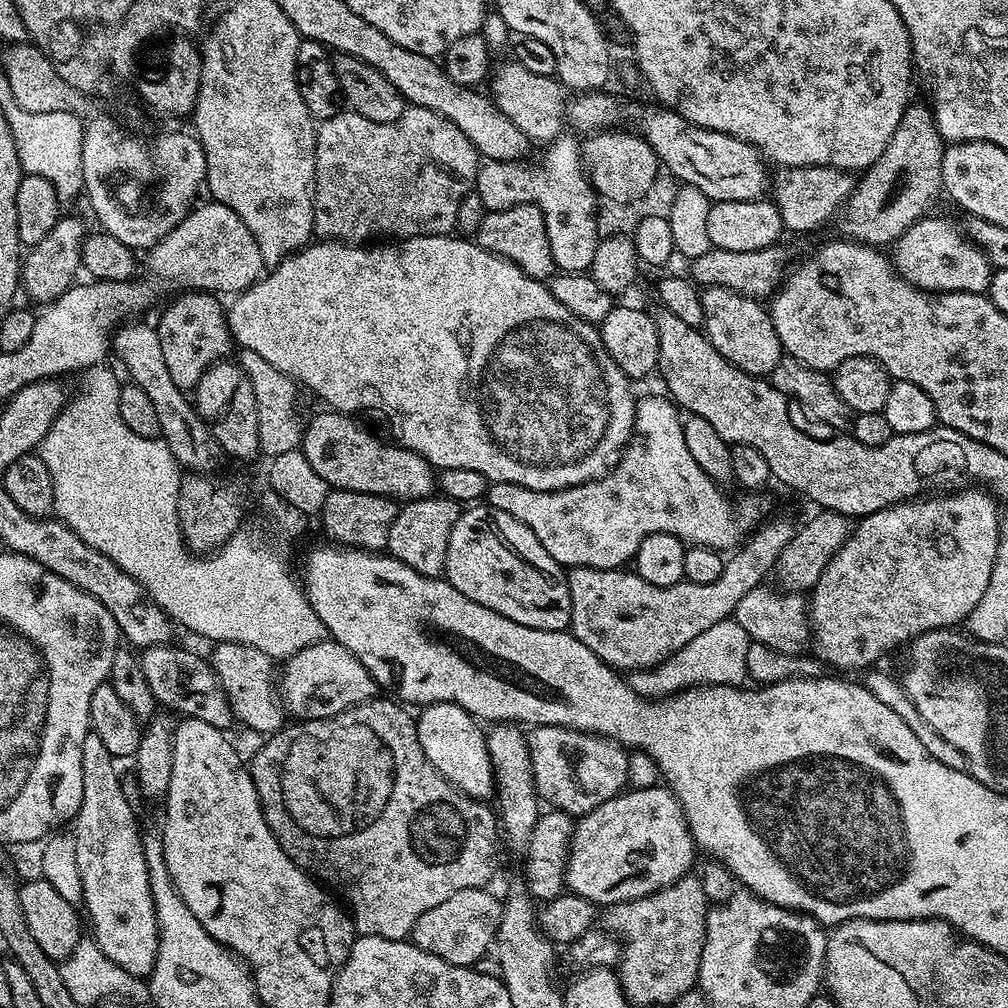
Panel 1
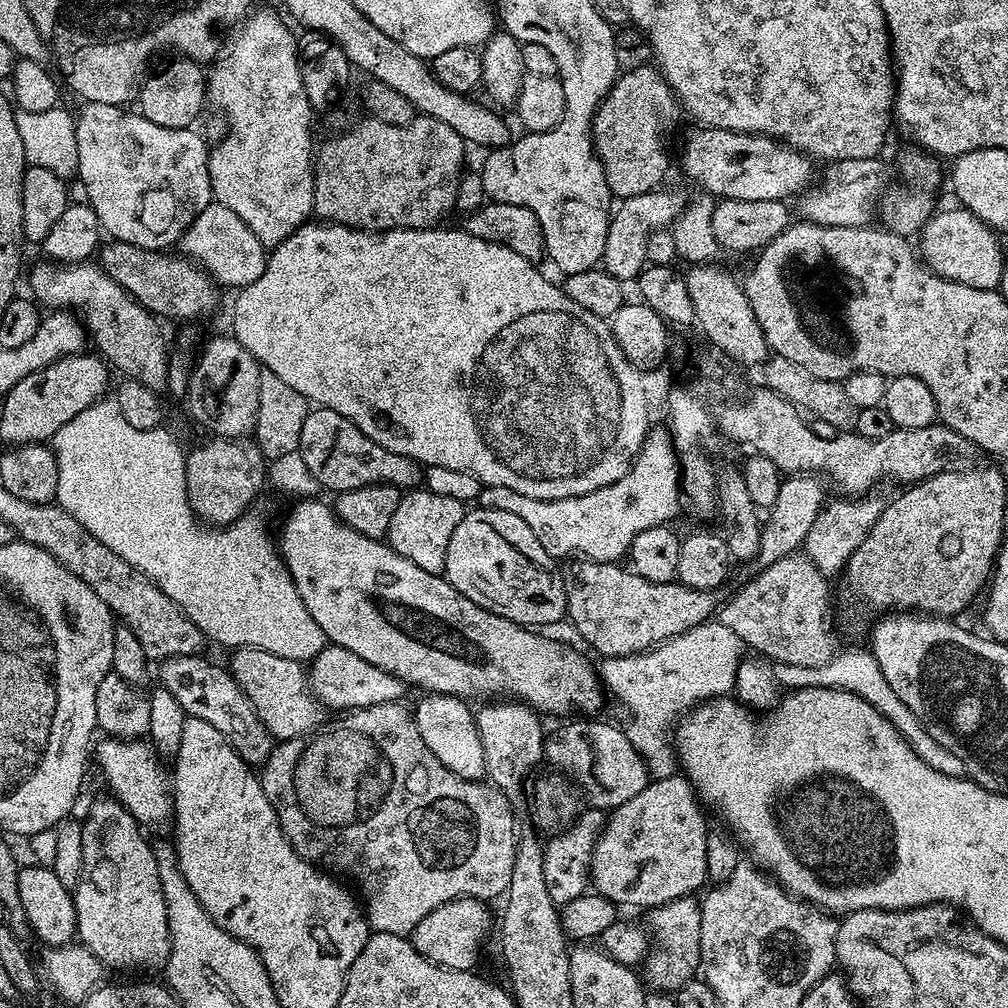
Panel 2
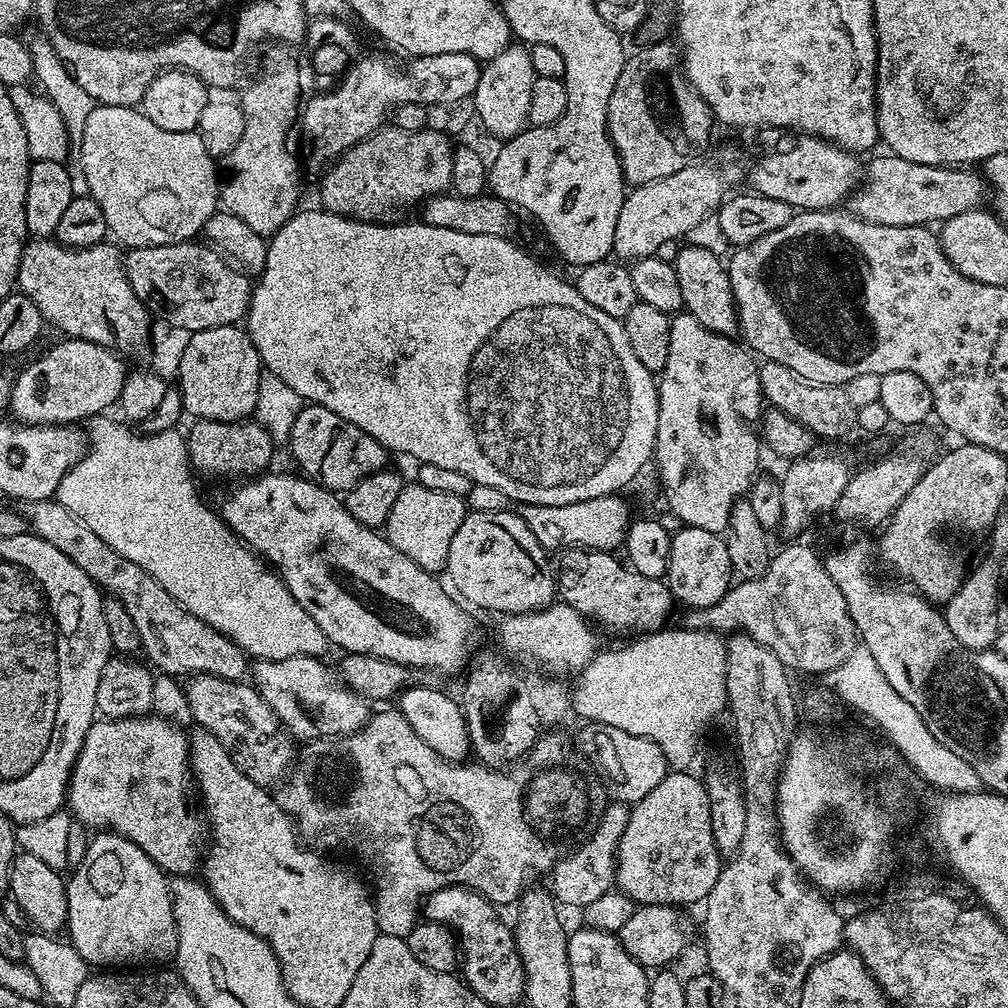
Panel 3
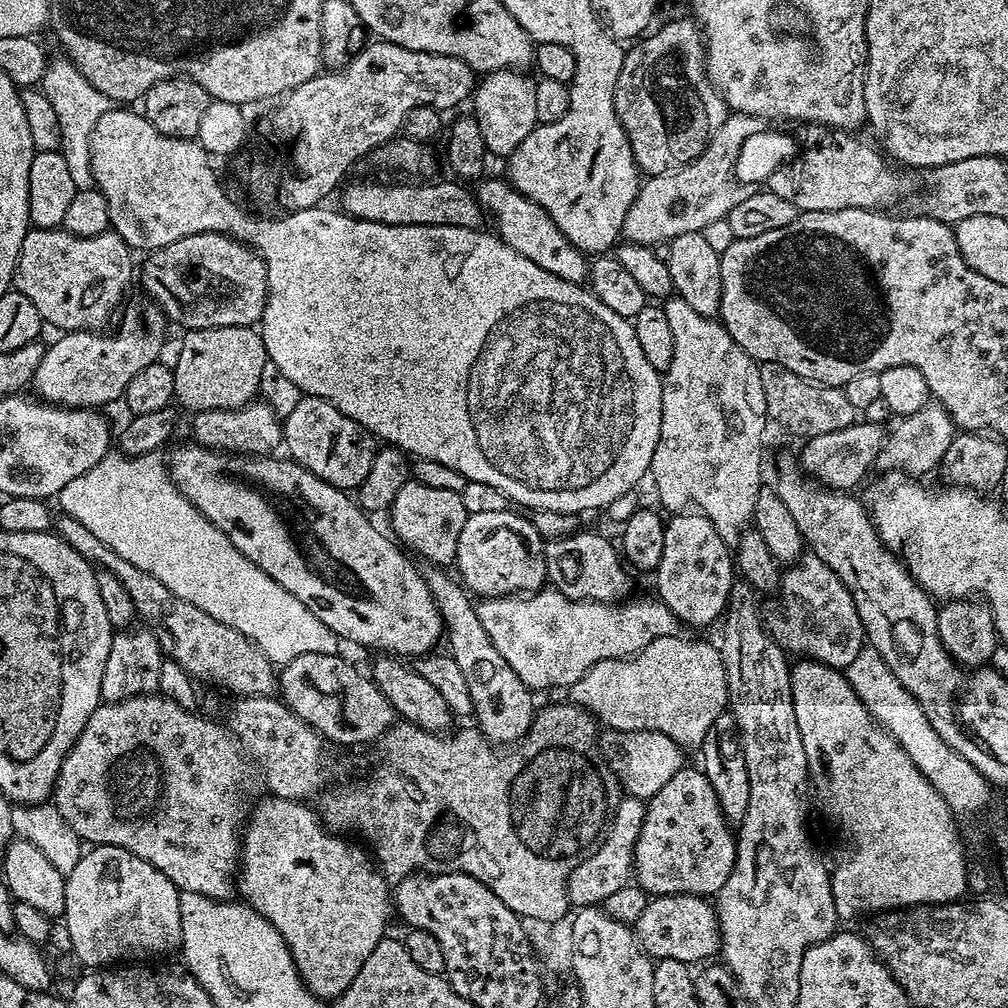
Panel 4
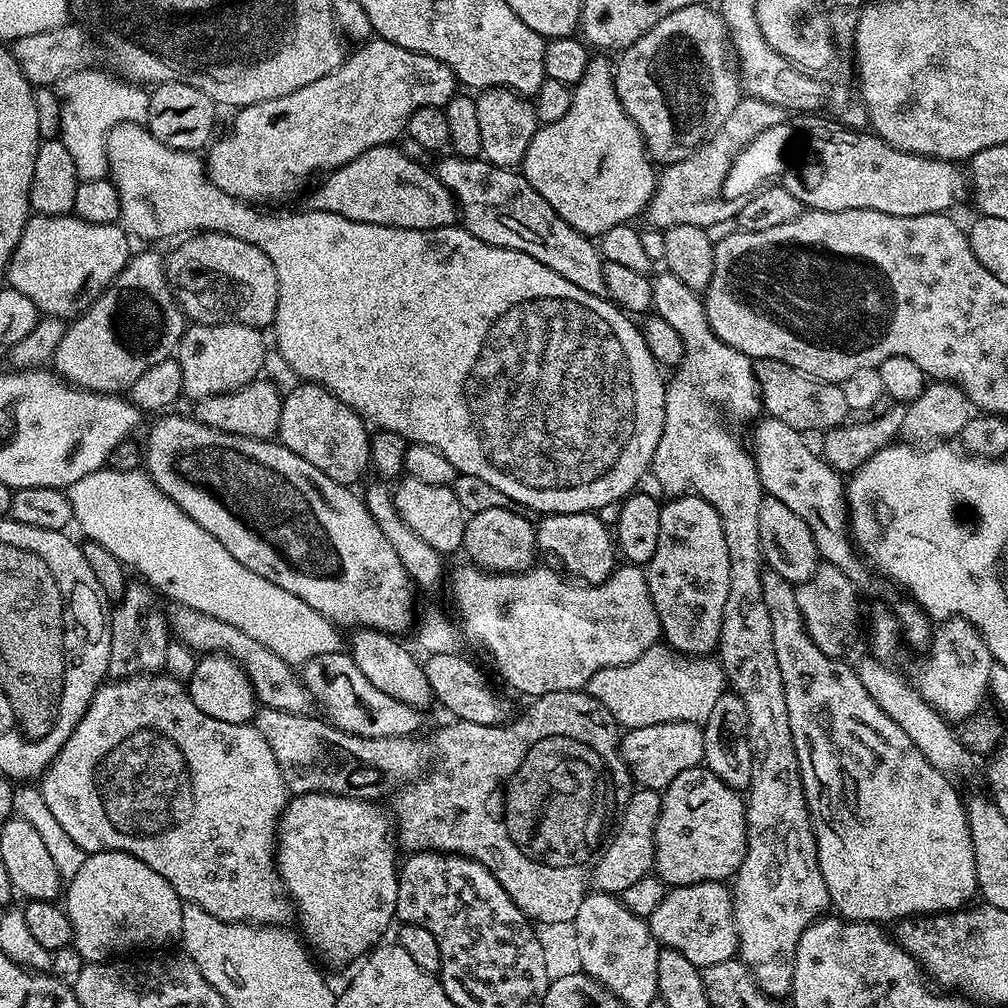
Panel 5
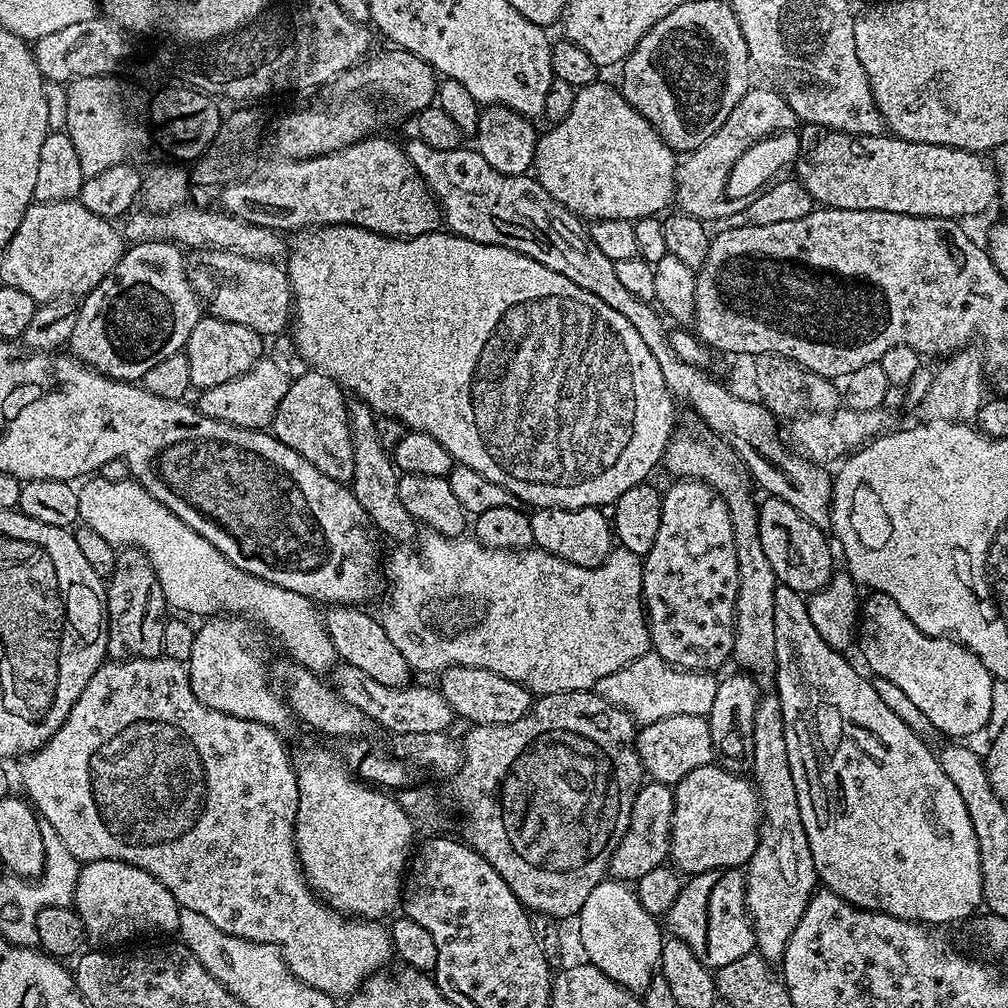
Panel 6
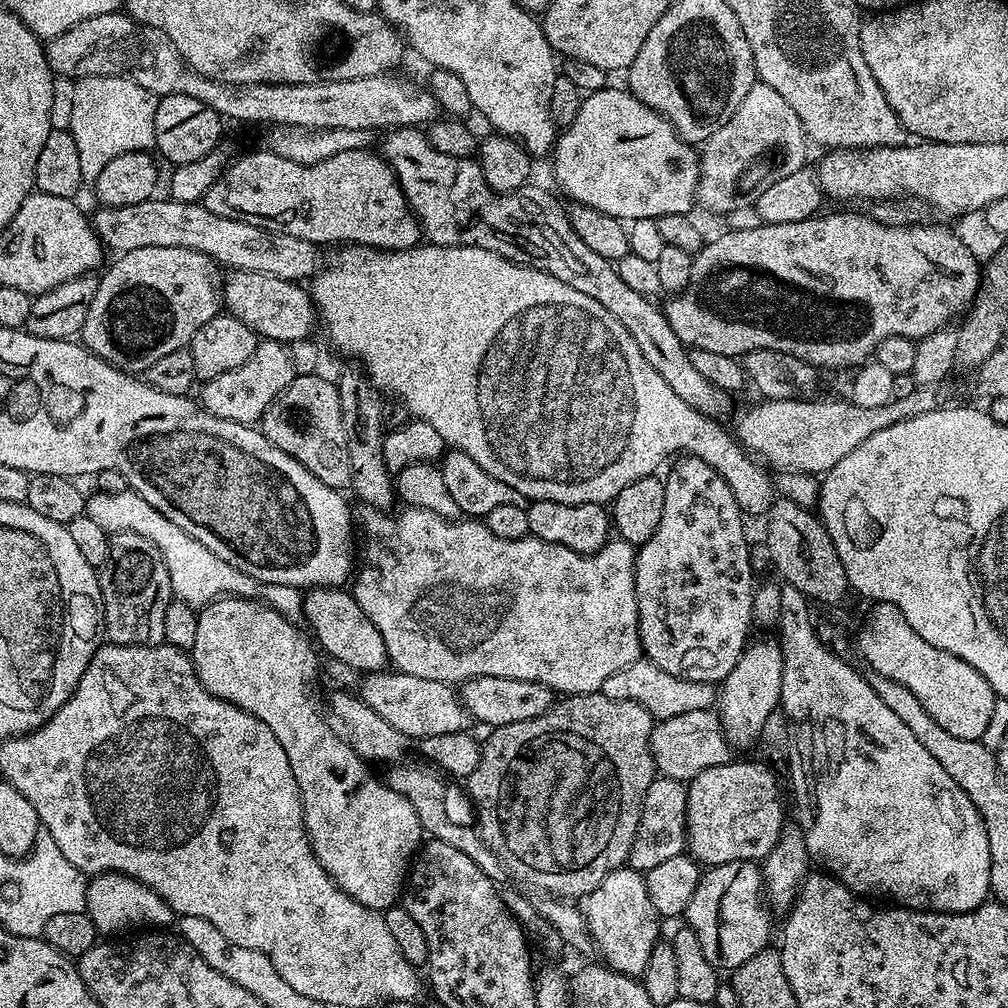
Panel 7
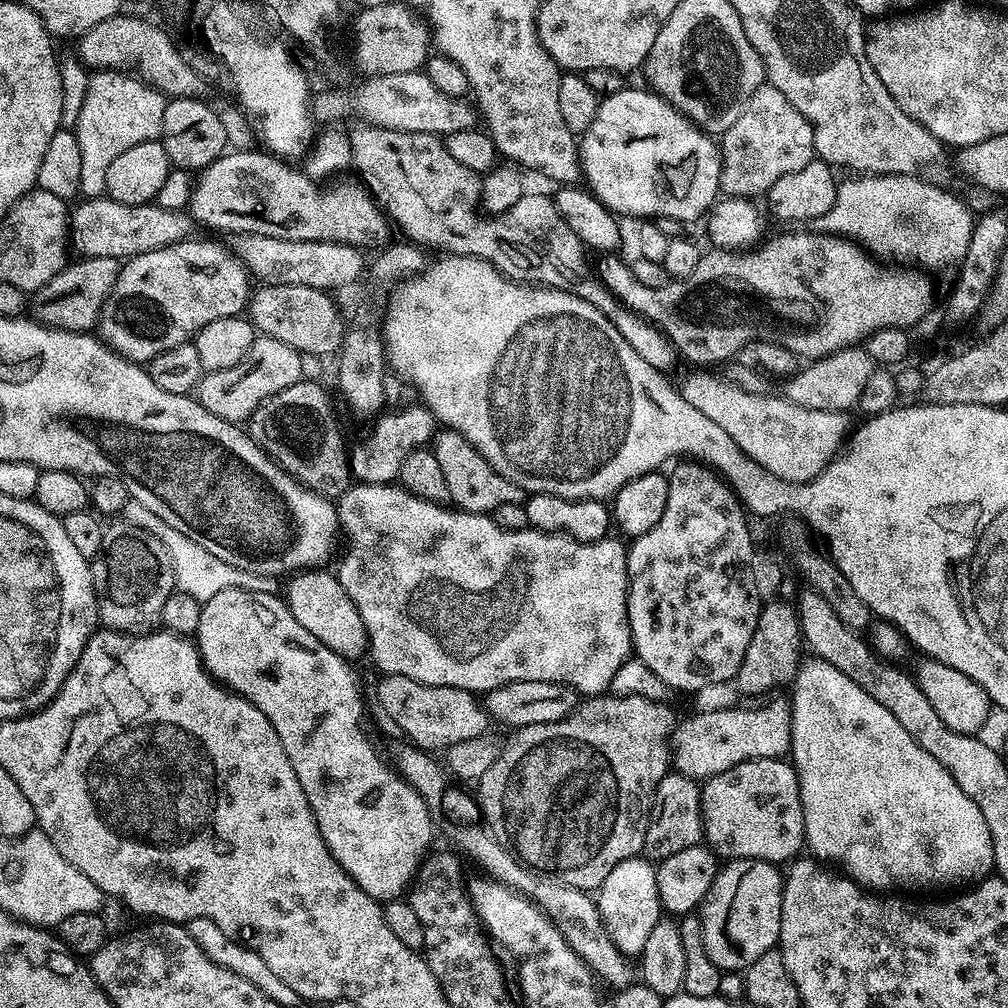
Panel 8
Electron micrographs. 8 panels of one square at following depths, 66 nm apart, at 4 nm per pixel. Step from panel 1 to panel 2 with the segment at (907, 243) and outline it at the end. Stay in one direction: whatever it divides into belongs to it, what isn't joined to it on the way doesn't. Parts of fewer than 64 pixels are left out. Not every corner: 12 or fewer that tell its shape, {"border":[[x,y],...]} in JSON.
{"border":[[968,208],[937,211],[918,233],[932,272],[999,289],[1006,256]]}

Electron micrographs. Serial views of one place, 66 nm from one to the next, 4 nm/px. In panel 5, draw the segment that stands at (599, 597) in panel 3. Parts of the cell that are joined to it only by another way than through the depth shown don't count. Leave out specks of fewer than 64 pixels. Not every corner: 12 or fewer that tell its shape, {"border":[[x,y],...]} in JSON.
{"border":[[596,512],[544,514],[536,546],[561,573],[601,584],[618,564]]}

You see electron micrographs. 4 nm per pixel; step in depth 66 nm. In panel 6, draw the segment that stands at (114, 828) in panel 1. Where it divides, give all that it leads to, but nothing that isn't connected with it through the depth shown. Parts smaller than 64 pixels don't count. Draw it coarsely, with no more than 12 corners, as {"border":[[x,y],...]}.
{"border":[[81,867],[73,907],[96,948],[175,933],[181,907],[140,867]]}

